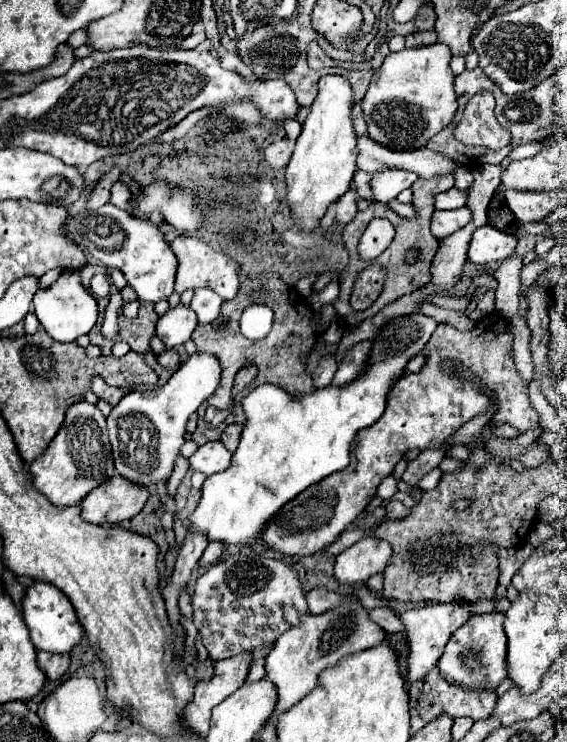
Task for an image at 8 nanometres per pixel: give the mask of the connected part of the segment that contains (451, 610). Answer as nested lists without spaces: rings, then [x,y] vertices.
[[[451,602],[451,604],[431,604],[431,606],[425,606],[425,608],[415,608],[411,612],[403,612],[399,614],[399,620],[401,624],[405,626],[405,638],[409,642],[409,672],[407,672],[407,688],[413,684],[413,682],[419,682],[425,678],[425,674],[429,674],[431,668],[435,668],[439,656],[443,654],[445,650],[445,644],[449,642],[451,634],[461,628],[467,618],[471,616],[469,612],[469,604],[467,602]]]

